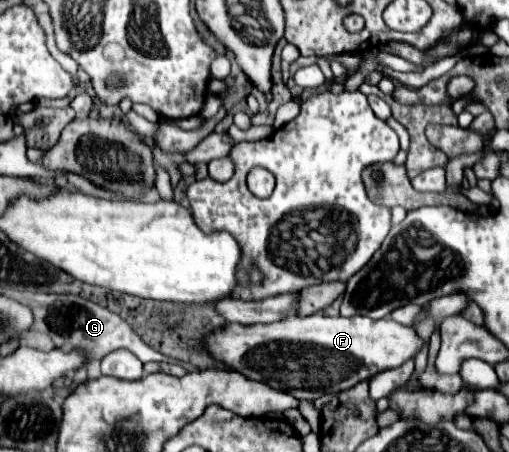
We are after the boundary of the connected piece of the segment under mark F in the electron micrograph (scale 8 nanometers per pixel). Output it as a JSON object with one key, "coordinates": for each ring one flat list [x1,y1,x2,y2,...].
{"coordinates":[[308,315,308,317,288,317,276,323,256,323,256,325,240,325,230,323,220,331,214,331,206,339,206,347,214,359,232,365,238,373,248,379,262,381,274,389,282,389,296,399,316,399,332,391,346,391,360,381,374,377,380,371,396,369,404,365,408,359,416,359,422,347,428,341,422,339,414,327,402,325,390,317,384,319,368,319,362,315,356,317,326,317,326,315]]}

